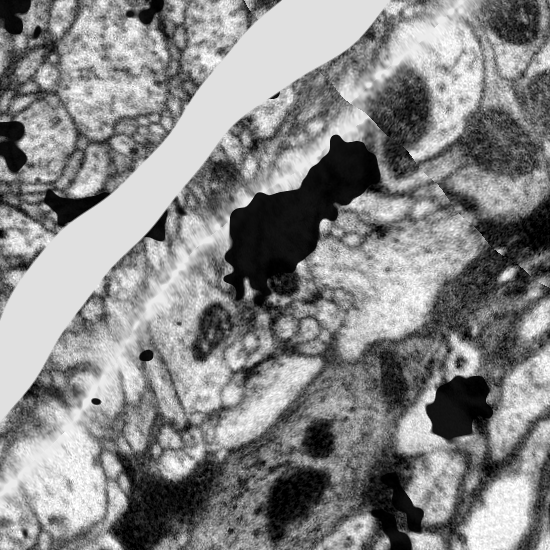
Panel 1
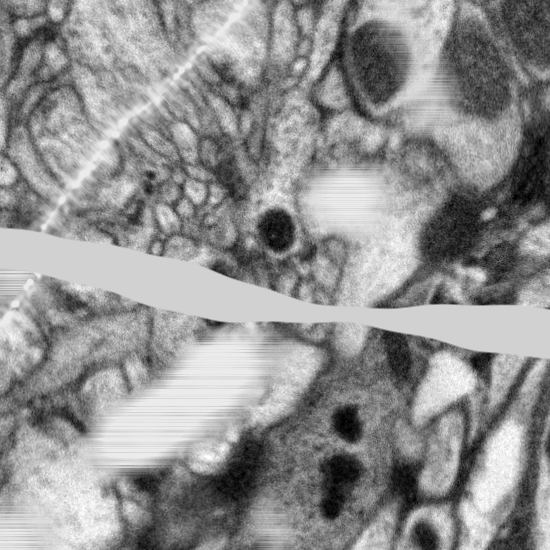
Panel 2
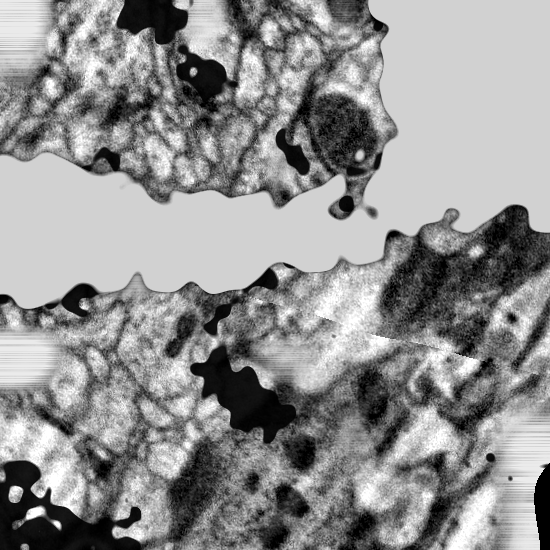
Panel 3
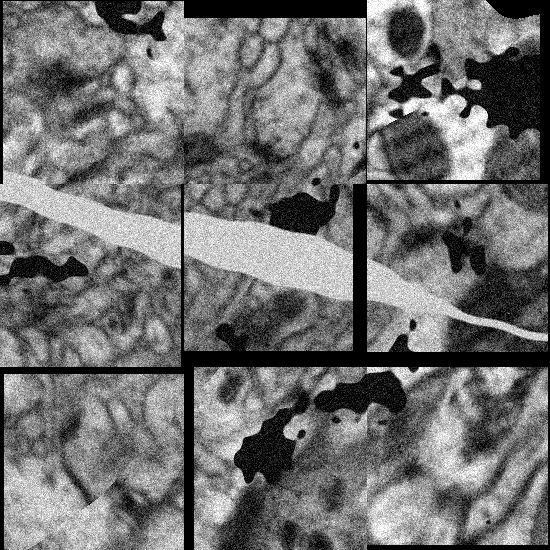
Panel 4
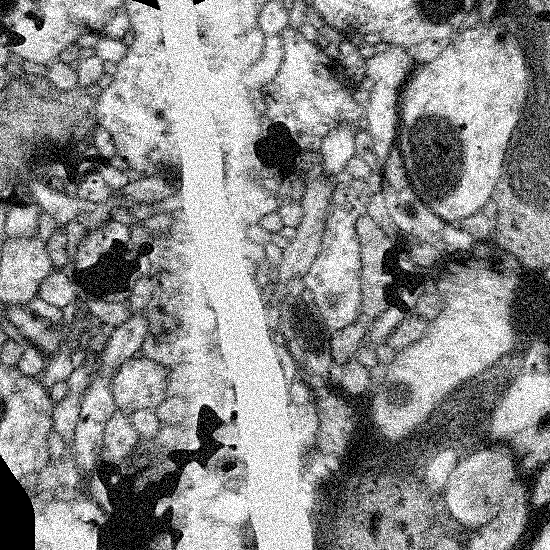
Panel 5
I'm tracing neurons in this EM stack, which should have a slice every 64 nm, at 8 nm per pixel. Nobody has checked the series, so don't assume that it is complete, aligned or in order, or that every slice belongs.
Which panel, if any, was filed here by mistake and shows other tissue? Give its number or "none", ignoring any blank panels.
none

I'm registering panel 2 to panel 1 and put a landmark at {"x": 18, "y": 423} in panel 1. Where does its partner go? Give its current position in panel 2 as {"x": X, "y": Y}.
{"x": 28, "y": 457}

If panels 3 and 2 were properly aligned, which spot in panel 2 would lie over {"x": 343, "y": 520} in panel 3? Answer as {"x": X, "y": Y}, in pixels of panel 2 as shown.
{"x": 387, "y": 477}

